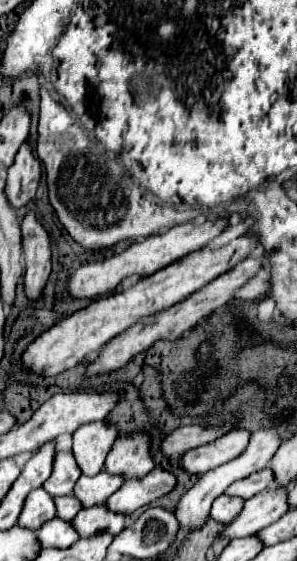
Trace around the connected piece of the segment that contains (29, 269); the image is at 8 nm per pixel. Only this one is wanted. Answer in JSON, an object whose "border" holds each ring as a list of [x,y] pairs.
{"border":[[[29,213],[23,219],[21,231],[23,231],[23,255],[25,255],[25,289],[31,299],[37,299],[51,273],[49,237],[33,213]]]}

